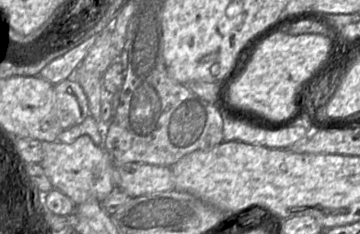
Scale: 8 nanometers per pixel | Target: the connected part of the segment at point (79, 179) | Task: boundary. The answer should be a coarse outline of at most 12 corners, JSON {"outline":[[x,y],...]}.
{"outline":[[88,136],[42,143],[54,189],[80,205],[115,190],[114,162]]}

